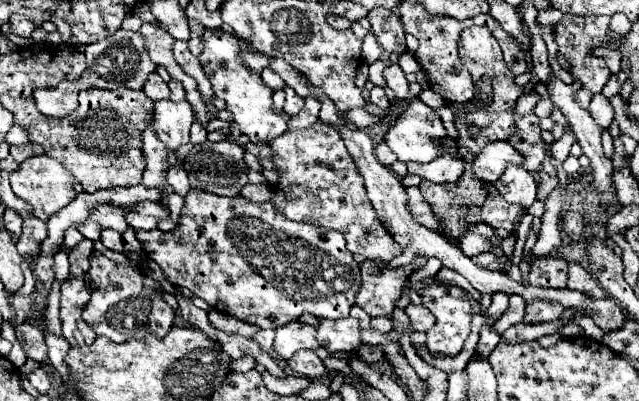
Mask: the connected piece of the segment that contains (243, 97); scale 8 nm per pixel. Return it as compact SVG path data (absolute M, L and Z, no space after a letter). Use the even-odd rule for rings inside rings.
M204 30L202 34L204 50L200 54L200 64L206 72L206 78L212 84L216 96L226 102L226 110L232 114L236 128L246 134L252 142L270 142L276 136L286 132L286 114L272 112L272 90L262 82L262 78L252 72L240 54L240 40L234 34L224 30Z

